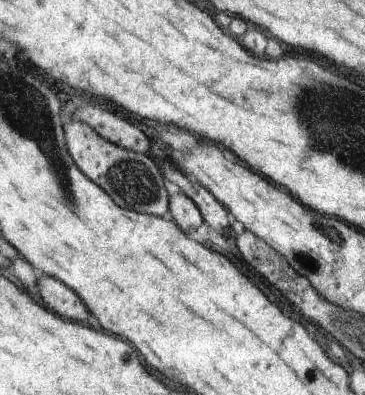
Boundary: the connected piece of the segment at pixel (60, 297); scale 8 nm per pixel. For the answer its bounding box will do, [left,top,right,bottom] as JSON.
[38,273,95,322]

